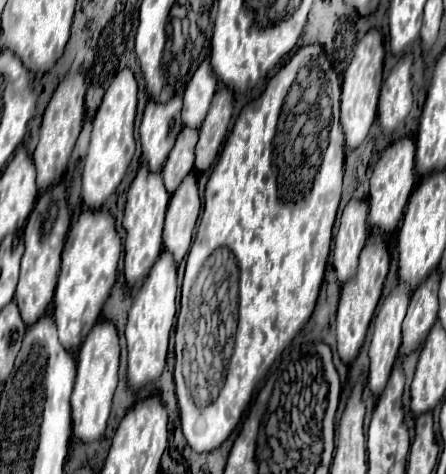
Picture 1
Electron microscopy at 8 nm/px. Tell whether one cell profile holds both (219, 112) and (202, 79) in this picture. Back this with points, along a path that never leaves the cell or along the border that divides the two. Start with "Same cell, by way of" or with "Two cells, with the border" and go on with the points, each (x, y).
Two cells, with the border (198, 129), (201, 129), (201, 126), (204, 125), (205, 118), (208, 117), (210, 105), (212, 105), (212, 99), (215, 97), (217, 90), (220, 86)

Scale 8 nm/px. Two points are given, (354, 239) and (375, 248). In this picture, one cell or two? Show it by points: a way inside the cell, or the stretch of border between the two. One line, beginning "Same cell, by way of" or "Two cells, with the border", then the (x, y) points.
Two cells, with the border (341, 286), (346, 285), (348, 281), (352, 281), (356, 277), (359, 258), (371, 232)

